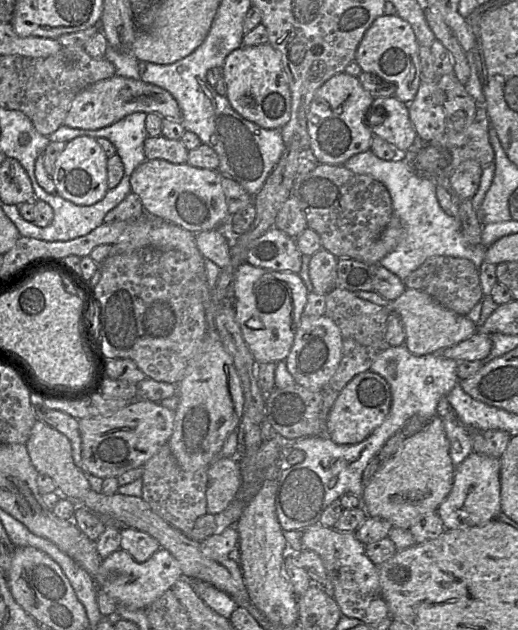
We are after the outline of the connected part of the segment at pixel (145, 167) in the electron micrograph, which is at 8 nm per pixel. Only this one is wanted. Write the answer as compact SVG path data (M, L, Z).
M146 159L130 177L131 192L137 194L145 213L197 234L216 228L228 231L230 218L218 170L198 168L188 163L174 164L162 159Z

